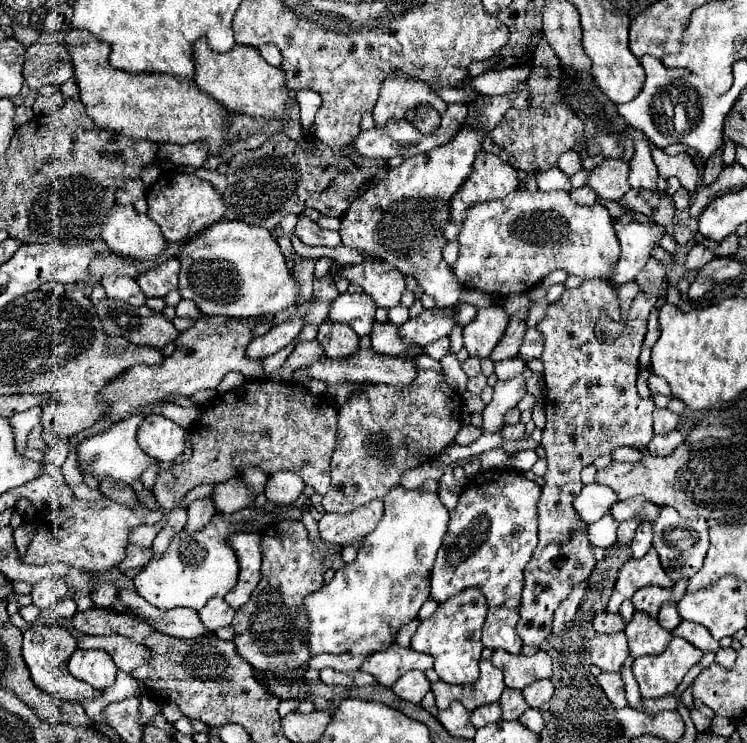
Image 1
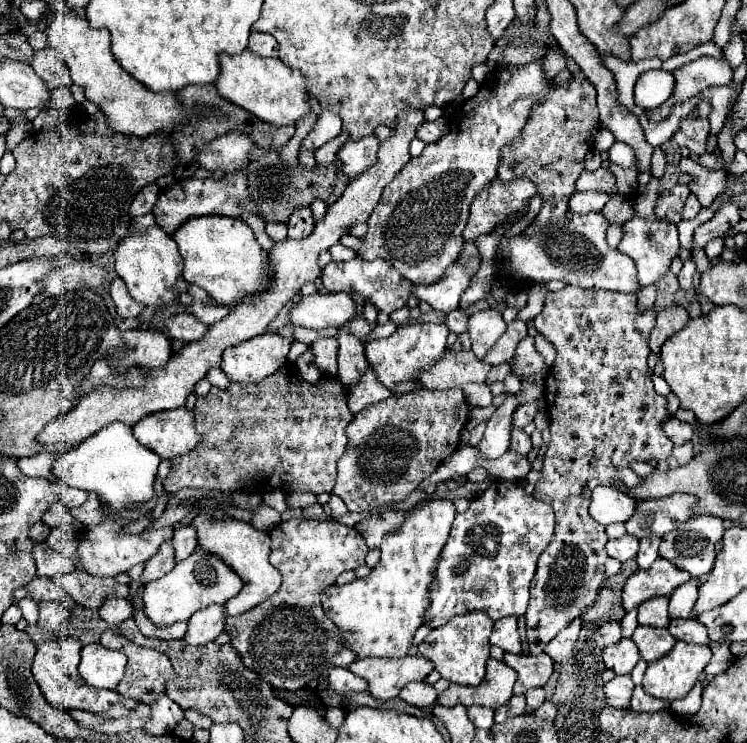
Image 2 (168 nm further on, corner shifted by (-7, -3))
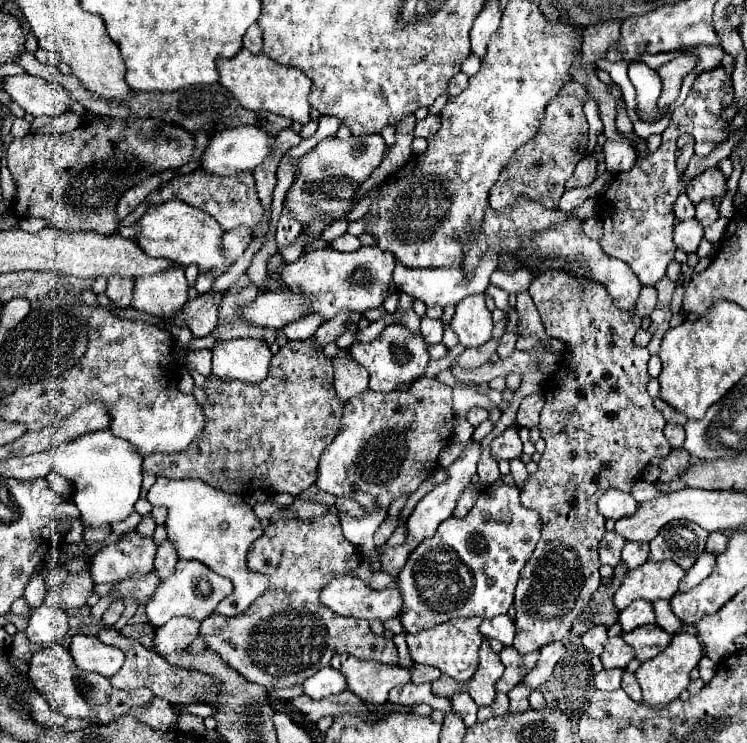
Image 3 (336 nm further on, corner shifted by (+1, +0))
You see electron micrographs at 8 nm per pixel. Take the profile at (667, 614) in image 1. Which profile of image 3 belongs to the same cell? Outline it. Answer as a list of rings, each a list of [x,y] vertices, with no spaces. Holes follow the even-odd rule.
[[[702,552],[702,556],[696,560],[696,564],[686,572],[686,578],[680,584],[680,590],[690,590],[694,586],[698,586],[698,582],[702,582],[714,568],[716,562],[716,554],[712,552]]]

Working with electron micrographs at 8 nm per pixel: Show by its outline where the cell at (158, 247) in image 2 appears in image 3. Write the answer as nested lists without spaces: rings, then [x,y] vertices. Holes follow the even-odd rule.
[[[180,266],[154,276],[140,276],[136,278],[132,308],[160,318],[172,318],[188,302],[186,290],[188,284]]]

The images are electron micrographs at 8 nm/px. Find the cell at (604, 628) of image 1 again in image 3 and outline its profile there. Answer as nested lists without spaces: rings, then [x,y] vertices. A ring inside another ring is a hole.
[[[594,626],[594,628],[590,628],[590,630],[582,636],[582,644],[584,644],[592,654],[600,656],[602,650],[604,650],[606,638],[608,638],[606,632],[608,632],[606,626]]]

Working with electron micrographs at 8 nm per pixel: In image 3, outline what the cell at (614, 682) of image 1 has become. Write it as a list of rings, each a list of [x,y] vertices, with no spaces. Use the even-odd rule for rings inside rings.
[[[620,668],[618,670],[602,670],[594,676],[594,684],[600,690],[608,690],[608,692],[618,690],[620,682],[622,682],[622,674],[624,674],[624,670],[620,670]]]

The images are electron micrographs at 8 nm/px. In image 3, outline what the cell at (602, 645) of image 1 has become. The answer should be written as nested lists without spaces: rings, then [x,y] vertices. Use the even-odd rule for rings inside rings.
[[[622,636],[608,638],[606,648],[602,652],[602,664],[604,668],[626,668],[628,662],[634,658],[634,648],[628,646]]]

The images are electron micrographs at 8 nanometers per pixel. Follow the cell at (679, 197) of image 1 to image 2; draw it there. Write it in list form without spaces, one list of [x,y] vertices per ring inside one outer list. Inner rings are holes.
[[[690,193],[688,195],[688,199],[686,199],[686,205],[684,205],[684,213],[682,213],[682,217],[684,219],[694,219],[696,215],[698,215],[698,211],[700,211],[702,207],[700,207],[700,203],[698,203],[698,199],[696,199],[696,195],[694,193]]]

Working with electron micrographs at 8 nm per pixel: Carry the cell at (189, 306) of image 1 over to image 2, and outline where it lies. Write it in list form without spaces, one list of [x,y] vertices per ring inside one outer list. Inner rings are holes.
[[[192,301],[190,305],[190,313],[202,321],[204,325],[214,325],[216,321],[220,321],[226,313],[230,311],[230,307],[218,307],[212,301]]]

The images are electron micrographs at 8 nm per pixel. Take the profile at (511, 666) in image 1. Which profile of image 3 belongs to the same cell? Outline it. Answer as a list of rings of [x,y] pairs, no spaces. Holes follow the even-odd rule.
[[[506,646],[506,648],[500,652],[500,660],[502,660],[502,664],[504,664],[506,670],[504,670],[502,678],[496,682],[496,690],[508,694],[510,688],[514,688],[516,684],[520,684],[522,678],[536,666],[538,652],[520,654],[516,648]]]

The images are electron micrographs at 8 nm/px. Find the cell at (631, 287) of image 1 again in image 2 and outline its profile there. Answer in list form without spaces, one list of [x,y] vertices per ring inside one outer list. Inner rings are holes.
[[[650,285],[650,287],[642,287],[642,289],[638,289],[636,297],[638,297],[638,313],[644,313],[644,311],[648,311],[648,309],[654,307],[656,287],[654,287],[654,285]]]

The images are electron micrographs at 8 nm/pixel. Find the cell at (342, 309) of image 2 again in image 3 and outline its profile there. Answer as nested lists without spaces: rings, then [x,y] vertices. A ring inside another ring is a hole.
[[[288,290],[260,292],[248,306],[242,308],[240,320],[264,328],[282,328],[282,324],[290,324],[306,314],[310,314],[306,296],[298,296]]]

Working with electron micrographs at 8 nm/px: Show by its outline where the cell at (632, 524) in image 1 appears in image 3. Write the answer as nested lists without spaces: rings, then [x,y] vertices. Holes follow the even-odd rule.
[[[606,532],[604,538],[600,540],[600,546],[598,546],[600,562],[608,564],[608,566],[616,566],[620,562],[620,552],[622,552],[624,544],[626,544],[626,540],[614,536],[614,532]]]

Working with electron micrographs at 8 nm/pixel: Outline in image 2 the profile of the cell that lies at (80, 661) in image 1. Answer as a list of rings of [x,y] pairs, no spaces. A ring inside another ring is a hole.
[[[90,643],[82,647],[82,657],[78,671],[82,679],[96,689],[116,689],[126,667],[126,655],[120,651],[110,651],[100,643]]]

